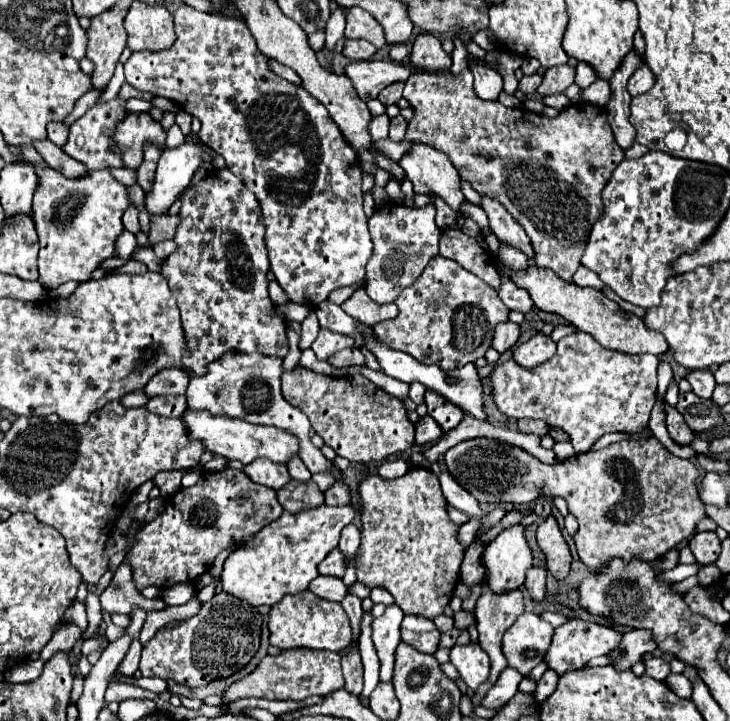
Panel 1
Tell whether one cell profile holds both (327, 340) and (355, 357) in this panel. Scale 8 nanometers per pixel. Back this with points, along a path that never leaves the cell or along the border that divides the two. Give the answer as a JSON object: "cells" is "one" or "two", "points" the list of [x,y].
{"cells":"two","points":[[326,361],[330,356],[332,356],[332,354],[336,354],[336,352],[340,352],[340,350],[345,350],[346,348],[354,347]]}

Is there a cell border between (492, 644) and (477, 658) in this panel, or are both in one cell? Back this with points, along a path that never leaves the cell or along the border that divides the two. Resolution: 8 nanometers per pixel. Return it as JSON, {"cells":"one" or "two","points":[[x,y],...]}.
{"cells":"two","points":[[474,691],[486,682],[490,675],[489,656],[484,652],[479,643]]}

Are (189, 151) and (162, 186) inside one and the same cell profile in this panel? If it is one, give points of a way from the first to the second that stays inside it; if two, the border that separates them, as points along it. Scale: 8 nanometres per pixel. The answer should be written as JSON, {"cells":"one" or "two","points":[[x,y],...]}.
{"cells":"one","points":[[183,151],[172,179]]}

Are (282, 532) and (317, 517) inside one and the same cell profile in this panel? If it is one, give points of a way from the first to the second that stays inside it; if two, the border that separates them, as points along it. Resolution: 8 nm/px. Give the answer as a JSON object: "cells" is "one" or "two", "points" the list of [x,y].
{"cells":"one","points":[[289,529]]}

